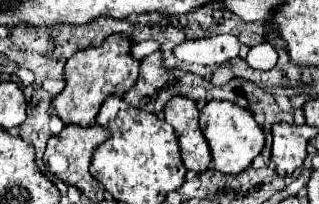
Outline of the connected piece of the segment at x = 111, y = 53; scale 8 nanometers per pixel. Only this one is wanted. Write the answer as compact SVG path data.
M118 33L118 35L110 35L100 47L90 47L90 49L82 49L80 53L74 53L68 61L66 61L66 87L60 95L54 97L52 107L54 113L68 125L80 125L80 127L90 127L104 103L106 97L110 95L122 95L126 93L138 79L138 67L140 61L132 57L130 53L132 41Z

